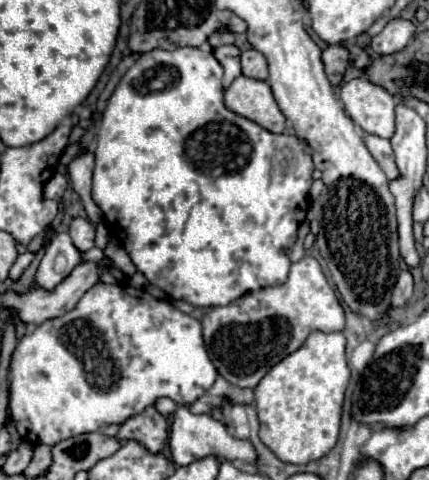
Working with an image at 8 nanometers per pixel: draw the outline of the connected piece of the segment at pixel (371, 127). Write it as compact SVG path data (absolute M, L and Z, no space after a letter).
M355 77L339 89L345 113L361 125L363 131L391 139L395 133L395 99L383 87Z

